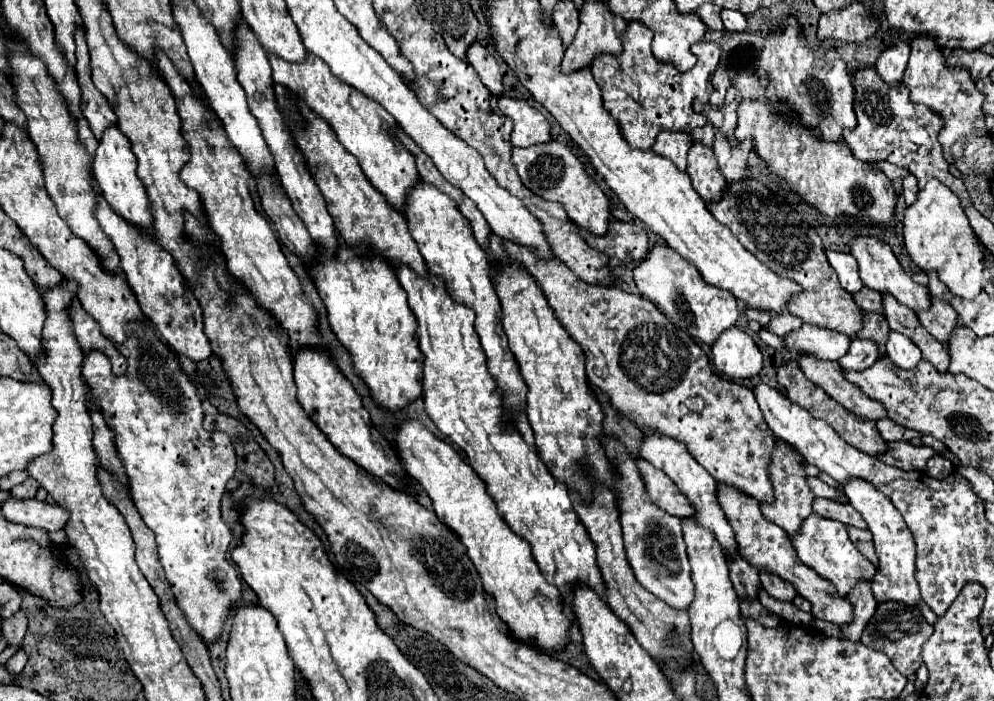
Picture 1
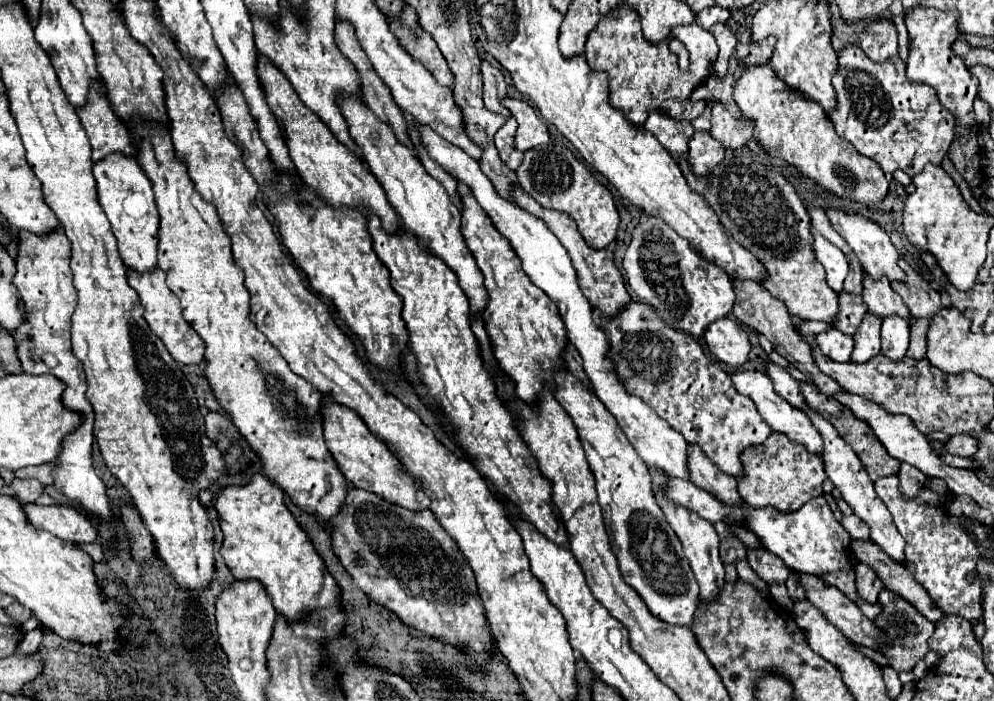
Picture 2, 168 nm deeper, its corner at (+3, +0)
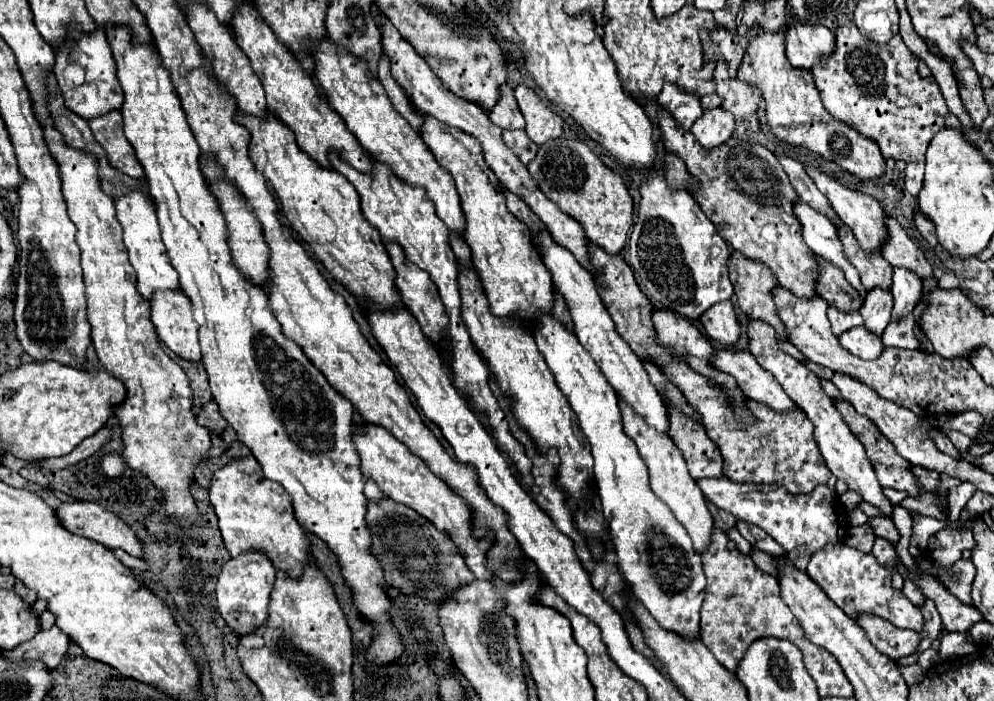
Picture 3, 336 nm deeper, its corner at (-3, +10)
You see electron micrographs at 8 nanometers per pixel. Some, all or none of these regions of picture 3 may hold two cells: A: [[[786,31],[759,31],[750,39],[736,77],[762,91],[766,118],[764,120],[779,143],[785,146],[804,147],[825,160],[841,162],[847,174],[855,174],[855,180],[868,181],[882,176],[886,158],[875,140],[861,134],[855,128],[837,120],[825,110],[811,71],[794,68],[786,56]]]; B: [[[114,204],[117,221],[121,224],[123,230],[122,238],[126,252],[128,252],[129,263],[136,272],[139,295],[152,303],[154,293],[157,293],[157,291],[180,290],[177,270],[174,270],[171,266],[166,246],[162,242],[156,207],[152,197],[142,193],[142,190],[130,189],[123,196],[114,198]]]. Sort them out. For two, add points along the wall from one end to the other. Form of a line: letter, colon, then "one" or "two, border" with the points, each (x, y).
A: one
B: one

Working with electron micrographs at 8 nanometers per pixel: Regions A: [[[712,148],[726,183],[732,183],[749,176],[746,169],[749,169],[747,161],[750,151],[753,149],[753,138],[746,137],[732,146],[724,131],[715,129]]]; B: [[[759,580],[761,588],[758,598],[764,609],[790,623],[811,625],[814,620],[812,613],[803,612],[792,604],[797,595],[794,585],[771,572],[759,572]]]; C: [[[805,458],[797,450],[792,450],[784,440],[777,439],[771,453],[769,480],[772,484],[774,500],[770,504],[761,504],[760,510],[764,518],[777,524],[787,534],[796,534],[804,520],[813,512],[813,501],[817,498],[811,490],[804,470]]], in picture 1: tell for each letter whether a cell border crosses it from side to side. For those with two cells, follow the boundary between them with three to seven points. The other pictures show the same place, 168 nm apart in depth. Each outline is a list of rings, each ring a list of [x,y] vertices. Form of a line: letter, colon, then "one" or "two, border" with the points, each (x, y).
A: one
B: two, border (761, 588), (778, 599), (791, 601)
C: one

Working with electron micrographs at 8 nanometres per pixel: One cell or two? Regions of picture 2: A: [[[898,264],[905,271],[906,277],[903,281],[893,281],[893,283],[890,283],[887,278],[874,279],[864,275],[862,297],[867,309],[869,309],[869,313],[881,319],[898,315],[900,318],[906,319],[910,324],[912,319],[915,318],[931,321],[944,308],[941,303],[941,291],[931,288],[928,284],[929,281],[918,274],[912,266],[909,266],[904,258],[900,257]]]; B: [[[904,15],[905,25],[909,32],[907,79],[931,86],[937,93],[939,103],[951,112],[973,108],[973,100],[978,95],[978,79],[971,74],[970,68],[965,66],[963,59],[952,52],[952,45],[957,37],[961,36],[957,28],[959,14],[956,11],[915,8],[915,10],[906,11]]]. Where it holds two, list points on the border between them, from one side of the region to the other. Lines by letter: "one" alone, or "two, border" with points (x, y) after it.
A: two, border (891, 283), (890, 286), (905, 304), (912, 318)
B: one

